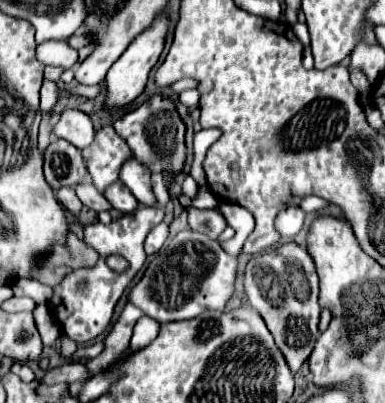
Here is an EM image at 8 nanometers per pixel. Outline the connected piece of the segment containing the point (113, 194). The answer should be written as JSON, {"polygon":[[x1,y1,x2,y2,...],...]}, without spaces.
{"polygon":[[115,181,113,185,109,185,103,195,105,195,105,199,109,199,111,207,121,213,131,213,139,205,137,199,133,197,133,193,121,181]]}

